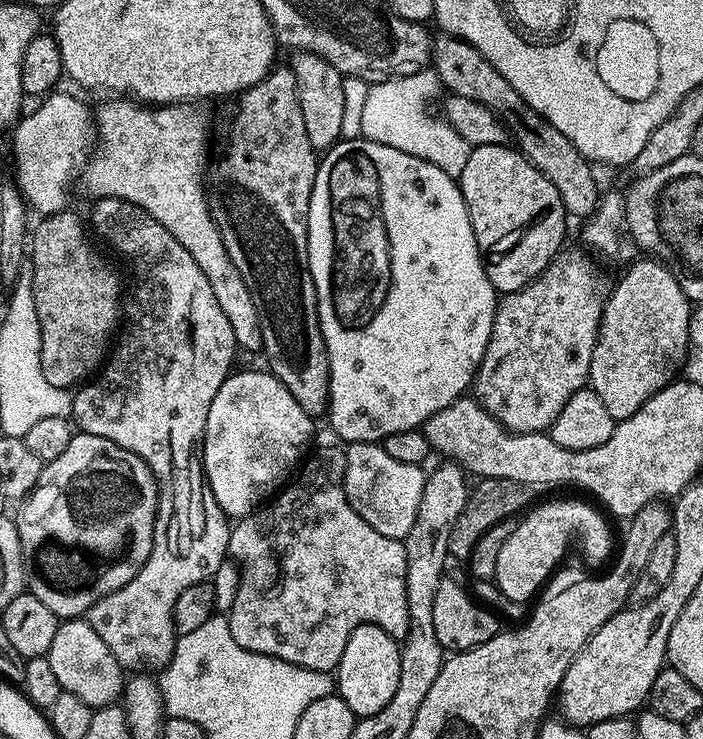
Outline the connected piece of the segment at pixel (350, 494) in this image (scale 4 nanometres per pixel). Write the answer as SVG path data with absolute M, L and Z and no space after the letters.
M379 443L348 444L344 453L346 458L346 474L344 475L344 493L350 506L378 534L386 534L386 538L403 540L410 534L410 526L418 514L418 506L422 502L426 472L419 464L407 464L390 458Z

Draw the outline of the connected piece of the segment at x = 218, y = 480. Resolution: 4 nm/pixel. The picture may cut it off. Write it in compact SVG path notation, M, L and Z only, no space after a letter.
M236 370L228 375L218 394L214 394L214 402L210 402L210 414L206 418L202 453L204 476L208 479L218 506L229 518L250 516L261 507L289 479L288 471L305 459L309 451L308 443L312 440L313 417L306 410L302 410L302 406L298 406L294 394L286 390L286 386L277 376L273 376L271 371L263 371Z

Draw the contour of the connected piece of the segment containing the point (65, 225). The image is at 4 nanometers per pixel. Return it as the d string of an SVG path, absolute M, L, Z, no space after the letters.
M71 210L53 212L51 216L43 217L39 222L41 224L37 226L36 233L34 228L30 236L30 264L32 260L30 283L34 296L32 308L37 311L35 327L40 330L42 374L53 386L71 389L87 381L101 367L109 351L110 337L116 328L116 325L114 326L116 312L118 316L116 276L108 269L107 262L100 260L99 254L92 249L92 244L88 241L89 233L86 228L84 233L79 218Z

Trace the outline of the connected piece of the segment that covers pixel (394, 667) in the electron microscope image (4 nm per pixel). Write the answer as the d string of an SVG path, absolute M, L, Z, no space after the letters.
M359 624L352 631L346 642L346 650L342 650L338 669L338 694L350 706L350 710L358 718L373 716L394 698L394 690L398 690L398 674L400 673L400 644L386 630L373 624Z

